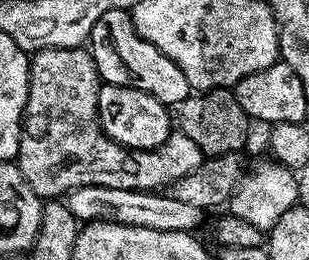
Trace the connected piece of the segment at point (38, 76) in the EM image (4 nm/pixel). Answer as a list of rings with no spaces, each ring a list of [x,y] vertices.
[[[85,48],[40,49],[30,57],[30,90],[26,113],[22,117],[22,138],[16,164],[28,187],[32,187],[38,197],[58,199],[74,189],[89,185],[162,191],[176,183],[176,179],[184,179],[184,175],[202,165],[204,154],[200,147],[196,147],[196,142],[180,131],[171,131],[168,139],[164,139],[164,143],[155,149],[126,149],[112,140],[98,122],[99,84],[96,63]]]

